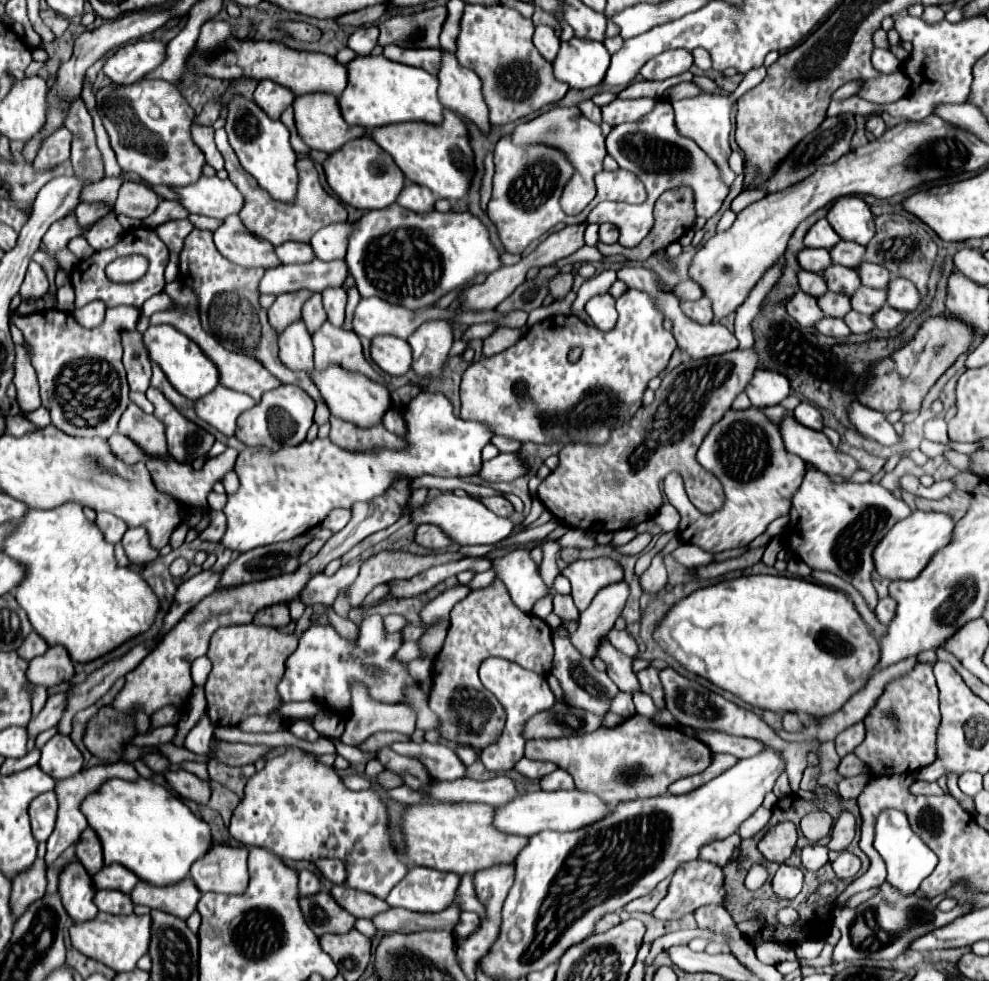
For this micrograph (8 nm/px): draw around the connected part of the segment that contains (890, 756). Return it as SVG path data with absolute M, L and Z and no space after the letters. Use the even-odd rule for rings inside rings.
M915 663L915 667L885 685L883 697L865 717L867 737L855 749L855 755L869 767L871 775L915 773L935 761L935 735L939 725L939 689L933 677L933 663Z

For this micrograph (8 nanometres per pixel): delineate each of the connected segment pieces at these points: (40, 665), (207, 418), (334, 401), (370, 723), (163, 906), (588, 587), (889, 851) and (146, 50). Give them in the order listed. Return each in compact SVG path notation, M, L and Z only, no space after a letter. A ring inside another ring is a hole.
M49 647L45 655L29 661L27 667L27 681L31 681L33 685L55 687L63 681L71 681L73 675L73 661L63 647Z
M217 385L211 393L195 401L195 413L205 423L213 425L217 431L231 437L235 435L237 417L243 411L251 409L253 405L255 401L251 401L251 397L247 397L245 393L231 391L227 387Z
M331 365L321 373L311 371L309 375L315 381L315 385L319 387L321 395L325 397L327 407L329 407L333 417L343 419L343 421L353 423L353 425L359 425L359 427L373 427L373 425L383 423L383 415L391 407L389 389L385 389L383 385L379 385L379 383L375 383L363 375L351 373L347 369L343 371L343 367L337 367L337 365Z
M353 683L353 715L347 721L343 743L359 745L379 731L397 731L411 735L415 731L415 711L407 705L385 705L369 697L361 683Z
M189 877L175 885L165 885L165 887L155 887L147 885L147 881L139 881L131 891L131 901L135 905L147 905L151 909L175 913L177 917L183 919L187 919L195 911L199 897L201 893Z
M607 557L573 561L561 573L571 581L573 601L579 611L583 611L603 587L621 581L621 565Z
M895 809L883 811L877 817L877 823L875 823L875 849L879 851L879 855L887 863L887 883L893 889L897 889L901 895L913 895L919 889L921 881L937 865L935 853L911 831L911 827L907 823L907 815L899 813Z
M135 41L119 47L103 63L103 75L115 85L131 85L161 65L165 45L161 41Z

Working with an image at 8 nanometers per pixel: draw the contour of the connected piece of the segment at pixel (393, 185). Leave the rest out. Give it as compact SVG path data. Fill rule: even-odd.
M361 135L355 141L349 141L347 145L339 147L335 153L329 153L327 159L323 161L323 171L335 195L343 203L357 209L383 209L395 203L397 195L405 185L405 177L393 163L391 155L387 155L371 139L371 135Z

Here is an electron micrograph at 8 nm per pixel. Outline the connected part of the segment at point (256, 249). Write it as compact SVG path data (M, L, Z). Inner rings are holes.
M239 215L227 217L213 235L217 251L235 265L241 265L245 269L273 269L281 263L275 255L275 247L267 239L261 239L243 227Z

